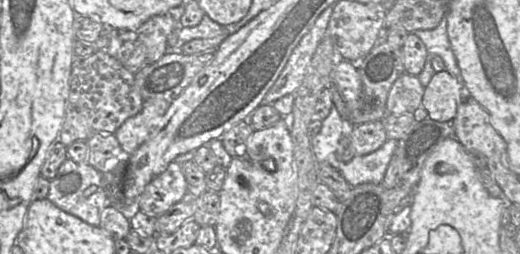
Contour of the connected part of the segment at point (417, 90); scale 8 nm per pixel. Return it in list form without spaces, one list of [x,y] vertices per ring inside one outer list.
[[[404,72],[393,83],[387,97],[387,114],[416,114],[421,108],[425,87],[418,76]]]

